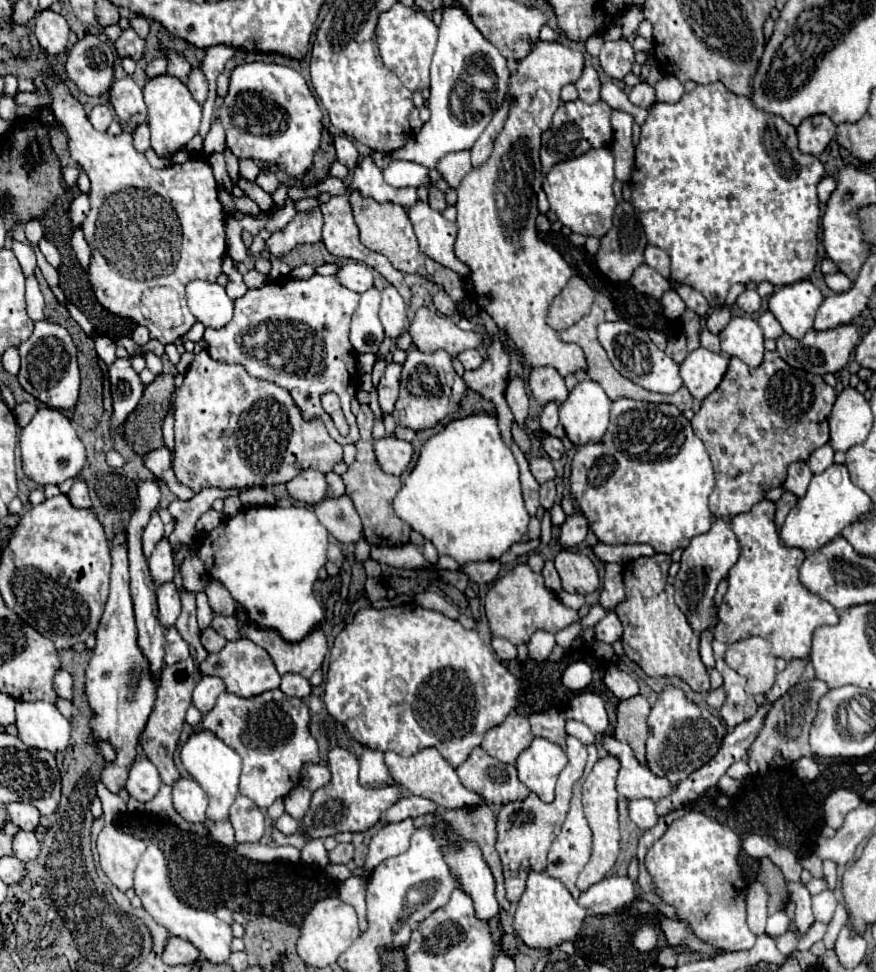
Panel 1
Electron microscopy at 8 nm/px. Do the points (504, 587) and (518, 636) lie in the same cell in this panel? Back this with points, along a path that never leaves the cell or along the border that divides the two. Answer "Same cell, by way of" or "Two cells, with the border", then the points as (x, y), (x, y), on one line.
Same cell, by way of (515, 612)

